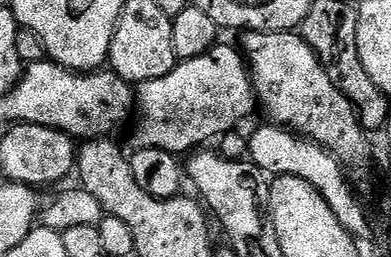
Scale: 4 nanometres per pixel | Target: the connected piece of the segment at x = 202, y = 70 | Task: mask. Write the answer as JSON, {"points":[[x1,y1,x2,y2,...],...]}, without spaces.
{"points":[[224,42,216,43,215,47,211,48,205,54,201,54,197,58,189,58,188,60,179,60,173,70,169,70,169,74,165,74,165,78,157,78,150,80,144,84,138,85,137,88,137,116,139,112,139,121,135,124,135,144,141,148,160,148,166,152,174,152,176,154,184,154,183,152,190,153,192,150,202,149,212,140,218,141,220,138,227,135,228,132,234,132,240,126,239,123,250,114,251,111,256,111,257,97,255,94,255,86,251,79,251,69,247,67,247,61,238,47,230,48,229,45,223,44]]}

